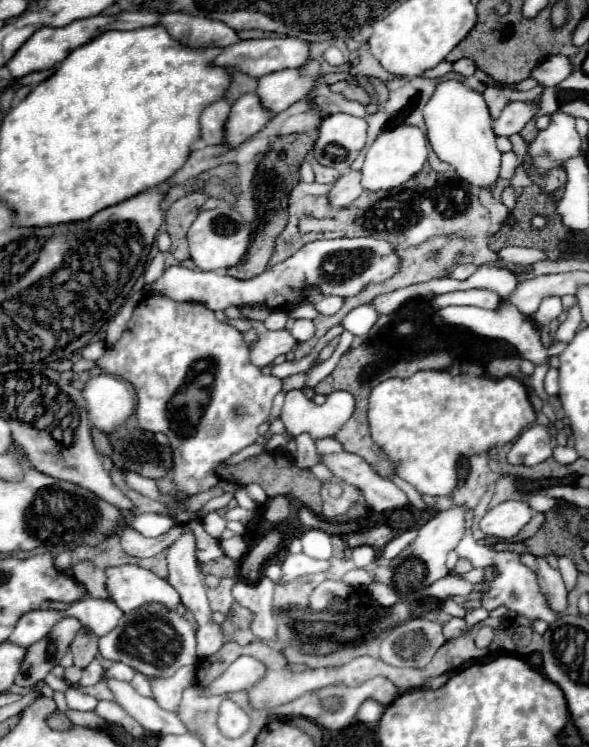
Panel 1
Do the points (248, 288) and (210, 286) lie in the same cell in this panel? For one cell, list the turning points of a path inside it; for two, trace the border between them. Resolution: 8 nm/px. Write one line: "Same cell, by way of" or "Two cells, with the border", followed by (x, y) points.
Same cell, by way of (229, 289)

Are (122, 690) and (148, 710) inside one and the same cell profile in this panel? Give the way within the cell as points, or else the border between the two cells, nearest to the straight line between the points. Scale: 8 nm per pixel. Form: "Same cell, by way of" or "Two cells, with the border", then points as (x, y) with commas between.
Same cell, by way of (134, 704)

